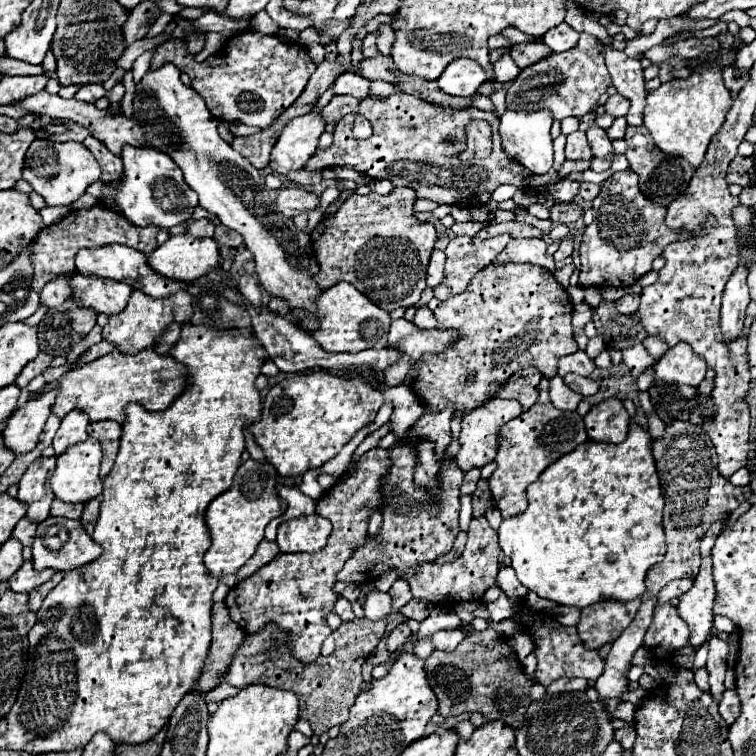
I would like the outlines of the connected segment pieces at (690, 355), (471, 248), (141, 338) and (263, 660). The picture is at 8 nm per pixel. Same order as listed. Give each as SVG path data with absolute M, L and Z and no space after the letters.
M686 342L668 348L654 366L656 378L670 386L698 386L706 374L706 362L692 352Z
M502 234L490 240L456 236L446 246L446 270L444 280L434 288L434 296L438 300L446 300L466 290L472 276L486 268L496 254L512 240L510 234Z
M134 290L126 304L126 310L112 314L108 318L108 324L102 328L102 336L106 340L110 340L112 344L116 344L120 348L120 352L136 354L144 348L152 346L162 336L162 332L168 328L170 322L186 322L190 318L192 318L192 302L190 302L190 294L186 294L186 290L180 290L166 298L150 298L148 294Z
M388 616L378 622L372 622L368 618L342 622L332 632L336 640L334 652L330 656L318 656L310 664L302 664L298 662L298 658L294 658L294 654L290 654L290 634L286 634L286 630L278 630L278 626L270 622L258 634L246 634L222 680L236 688L244 688L248 684L264 684L294 692L300 702L300 718L312 726L312 732L316 736L320 736L328 728L346 722L348 710L364 682L362 664L380 642L386 630L386 620Z

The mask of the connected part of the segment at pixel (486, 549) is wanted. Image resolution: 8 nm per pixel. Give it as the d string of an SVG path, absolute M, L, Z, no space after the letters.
M484 516L472 518L470 528L468 528L466 548L454 562L418 564L414 570L408 570L406 574L402 574L402 580L406 580L410 584L412 596L416 600L428 602L428 604L434 604L434 606L450 608L450 606L454 606L458 602L482 600L484 592L496 582L498 554L500 554L500 544L498 544L496 530L490 528L490 524L488 524L488 520Z

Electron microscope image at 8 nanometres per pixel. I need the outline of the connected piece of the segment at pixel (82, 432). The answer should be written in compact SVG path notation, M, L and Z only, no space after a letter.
M72 410L70 414L66 414L66 418L62 418L62 424L60 424L60 428L54 436L54 442L52 442L56 456L60 456L68 446L86 440L88 438L88 432L86 432L88 424L90 424L90 420L80 410Z

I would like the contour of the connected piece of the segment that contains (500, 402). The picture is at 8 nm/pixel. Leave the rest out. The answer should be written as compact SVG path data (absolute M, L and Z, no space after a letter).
M504 398L488 400L482 406L464 414L462 416L462 430L460 430L460 452L456 454L456 464L464 472L468 472L470 468L484 468L486 464L490 464L496 456L500 426L504 426L508 420L512 420L520 414L522 414L522 406L514 400L504 400Z

